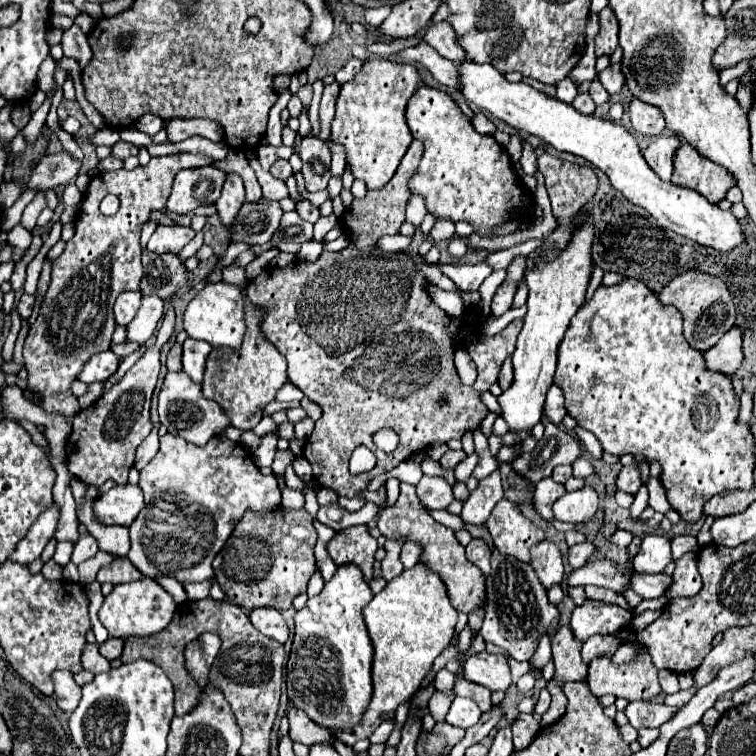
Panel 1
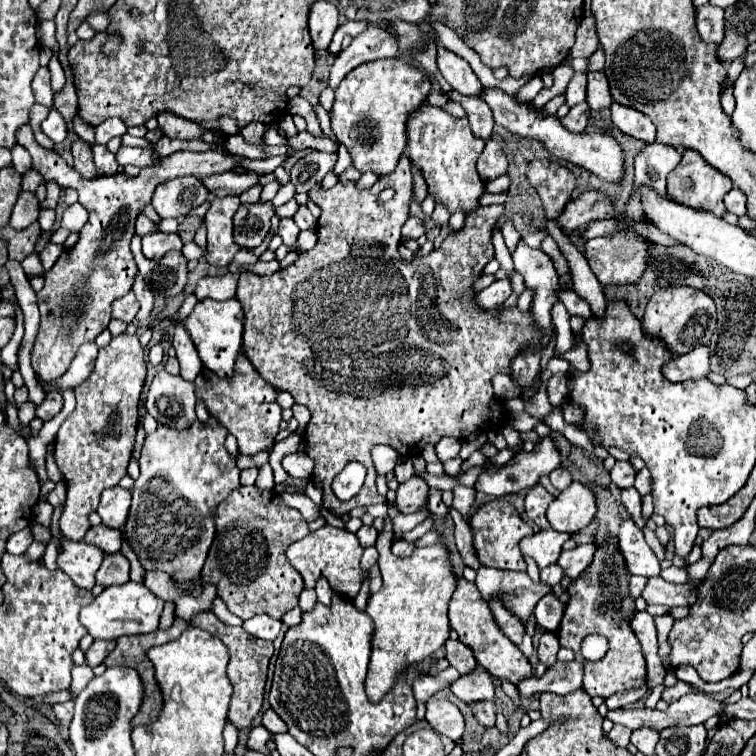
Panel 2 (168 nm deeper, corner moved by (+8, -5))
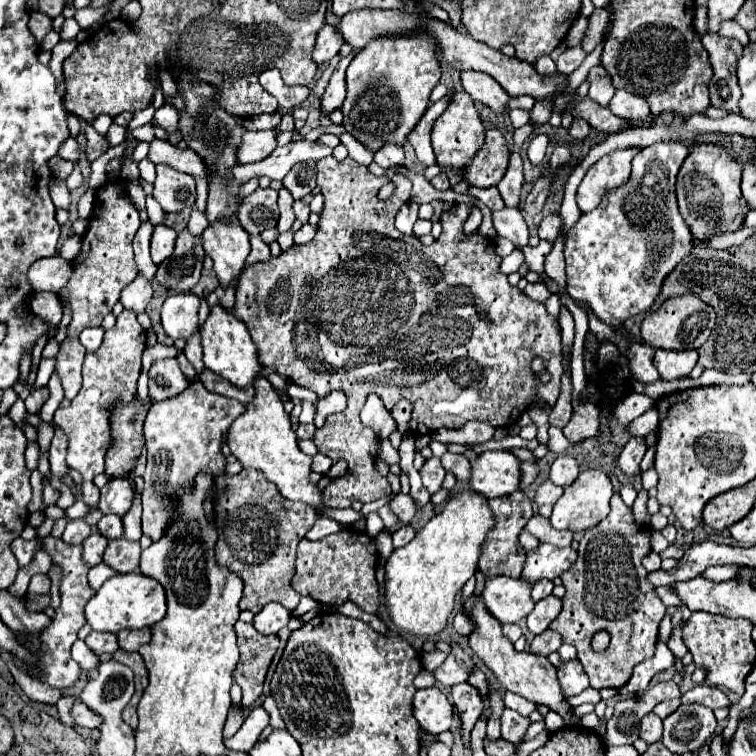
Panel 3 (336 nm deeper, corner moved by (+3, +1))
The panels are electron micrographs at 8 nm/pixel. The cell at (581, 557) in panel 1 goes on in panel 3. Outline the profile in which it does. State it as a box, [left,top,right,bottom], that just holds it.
[531,582,553,602]

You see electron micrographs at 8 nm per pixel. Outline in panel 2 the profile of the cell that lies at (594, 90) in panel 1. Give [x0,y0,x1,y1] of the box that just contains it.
[566,72,586,106]

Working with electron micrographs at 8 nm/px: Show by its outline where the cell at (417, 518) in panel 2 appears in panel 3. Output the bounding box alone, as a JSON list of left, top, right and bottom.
[421,456,445,494]

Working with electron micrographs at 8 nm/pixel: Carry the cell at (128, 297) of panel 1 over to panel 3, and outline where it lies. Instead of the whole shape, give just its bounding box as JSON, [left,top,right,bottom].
[121,276,153,312]

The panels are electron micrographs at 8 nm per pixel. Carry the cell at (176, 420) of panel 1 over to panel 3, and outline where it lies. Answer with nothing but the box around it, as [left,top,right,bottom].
[149,358,187,402]

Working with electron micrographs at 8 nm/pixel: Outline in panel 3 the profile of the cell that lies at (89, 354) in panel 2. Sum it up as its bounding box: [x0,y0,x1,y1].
[79,326,103,352]

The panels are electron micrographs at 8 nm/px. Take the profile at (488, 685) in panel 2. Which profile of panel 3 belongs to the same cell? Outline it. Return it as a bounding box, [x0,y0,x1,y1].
[451,682,481,748]

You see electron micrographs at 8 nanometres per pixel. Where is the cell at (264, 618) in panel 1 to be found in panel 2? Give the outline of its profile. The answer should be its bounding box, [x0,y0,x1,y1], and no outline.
[242,614,282,642]

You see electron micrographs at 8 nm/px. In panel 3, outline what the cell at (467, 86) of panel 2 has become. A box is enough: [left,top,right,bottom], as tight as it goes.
[461,72,509,114]

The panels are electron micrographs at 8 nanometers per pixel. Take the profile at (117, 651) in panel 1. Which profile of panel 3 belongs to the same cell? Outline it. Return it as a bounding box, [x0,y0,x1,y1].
[85,632,119,656]

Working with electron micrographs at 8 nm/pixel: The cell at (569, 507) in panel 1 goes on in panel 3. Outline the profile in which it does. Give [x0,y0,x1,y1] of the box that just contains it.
[551,470,613,532]

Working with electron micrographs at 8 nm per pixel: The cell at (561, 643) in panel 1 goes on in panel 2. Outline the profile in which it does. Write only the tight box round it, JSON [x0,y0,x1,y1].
[538,632,560,668]

